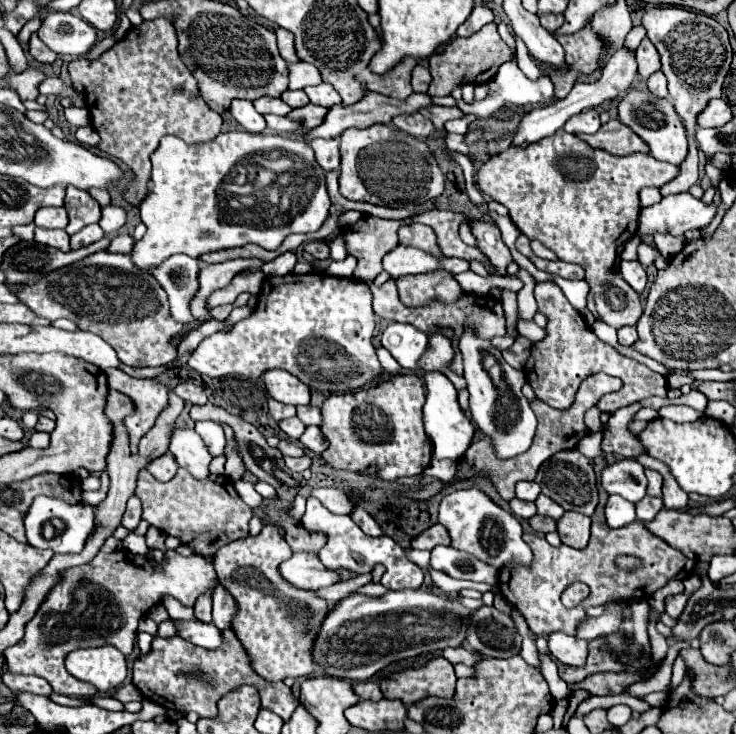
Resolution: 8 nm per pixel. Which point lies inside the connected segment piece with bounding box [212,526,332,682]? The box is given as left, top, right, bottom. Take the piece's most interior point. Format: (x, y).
(276, 623)

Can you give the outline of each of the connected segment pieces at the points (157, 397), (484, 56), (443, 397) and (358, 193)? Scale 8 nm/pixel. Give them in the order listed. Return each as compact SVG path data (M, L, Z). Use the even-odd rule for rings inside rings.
M106 370L108 386L126 394L134 402L134 414L124 418L124 428L130 438L130 450L134 452L138 440L154 426L160 412L168 406L170 388L158 378L132 378L122 370Z
M486 24L478 34L470 38L452 38L446 46L440 48L440 52L434 52L430 56L430 74L432 74L432 84L430 84L430 94L432 96L450 96L456 86L464 84L480 84L484 80L490 80L496 76L498 68L514 60L514 50L506 46L504 40L498 38L496 24Z
M428 372L424 376L424 382L426 382L426 404L422 408L422 424L424 424L426 436L432 440L432 458L458 460L472 444L476 426L462 412L456 398L456 388L446 376L438 372Z
M392 124L346 130L340 136L340 154L340 194L348 200L400 208L404 204L424 204L444 192L444 176L428 144L412 134L394 130Z

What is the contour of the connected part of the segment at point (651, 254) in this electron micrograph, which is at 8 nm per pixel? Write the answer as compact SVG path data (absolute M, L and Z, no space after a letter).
M640 244L640 246L638 246L638 262L640 262L642 266L650 266L658 254L660 254L660 252L656 252L654 248L650 248L650 246L646 246L646 244Z

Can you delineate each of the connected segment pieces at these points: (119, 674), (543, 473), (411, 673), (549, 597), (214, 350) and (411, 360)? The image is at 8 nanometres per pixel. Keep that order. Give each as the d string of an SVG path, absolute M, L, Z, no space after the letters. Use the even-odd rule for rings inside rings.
M114 646L72 650L66 656L66 668L74 678L94 684L100 692L114 692L126 678L124 654Z
M562 450L562 452L550 456L550 460L546 460L540 466L534 482L540 484L542 494L546 494L554 502L558 502L564 510L574 510L574 512L582 512L586 516L592 516L592 512L598 504L594 462L586 456L582 456L578 450Z
M438 656L422 668L408 668L384 678L380 688L384 698L400 700L404 706L410 706L428 696L454 696L456 680L454 666L446 658Z
M634 520L628 526L622 526L618 530L610 528L608 524L592 524L592 536L586 548L574 550L566 544L552 548L542 536L536 534L524 534L524 542L532 548L534 560L530 566L507 565L500 574L500 590L504 598L522 612L522 616L528 622L528 628L534 634L544 632L566 632L574 634L580 620L586 618L584 608L588 606L602 606L610 600L634 600L634 598L648 598L652 592L668 584L668 580L684 580L694 572L696 562L686 558L680 550L666 544L662 538L648 532L644 522ZM616 556L634 556L642 562L642 566L634 570L622 570L616 566ZM572 582L586 582L590 586L590 596L580 602L574 610L564 608L560 602L562 590Z
M326 274L268 276L258 294L254 312L234 324L230 332L204 338L190 356L188 366L202 376L244 376L256 380L266 370L282 368L300 378L312 390L340 394L358 390L380 378L382 368L372 346L374 312L368 284L356 278L334 278ZM342 358L348 358L342 374L326 378L326 372L340 372Z
M394 322L382 334L382 346L398 360L406 370L418 370L418 358L426 350L428 336L410 324Z

